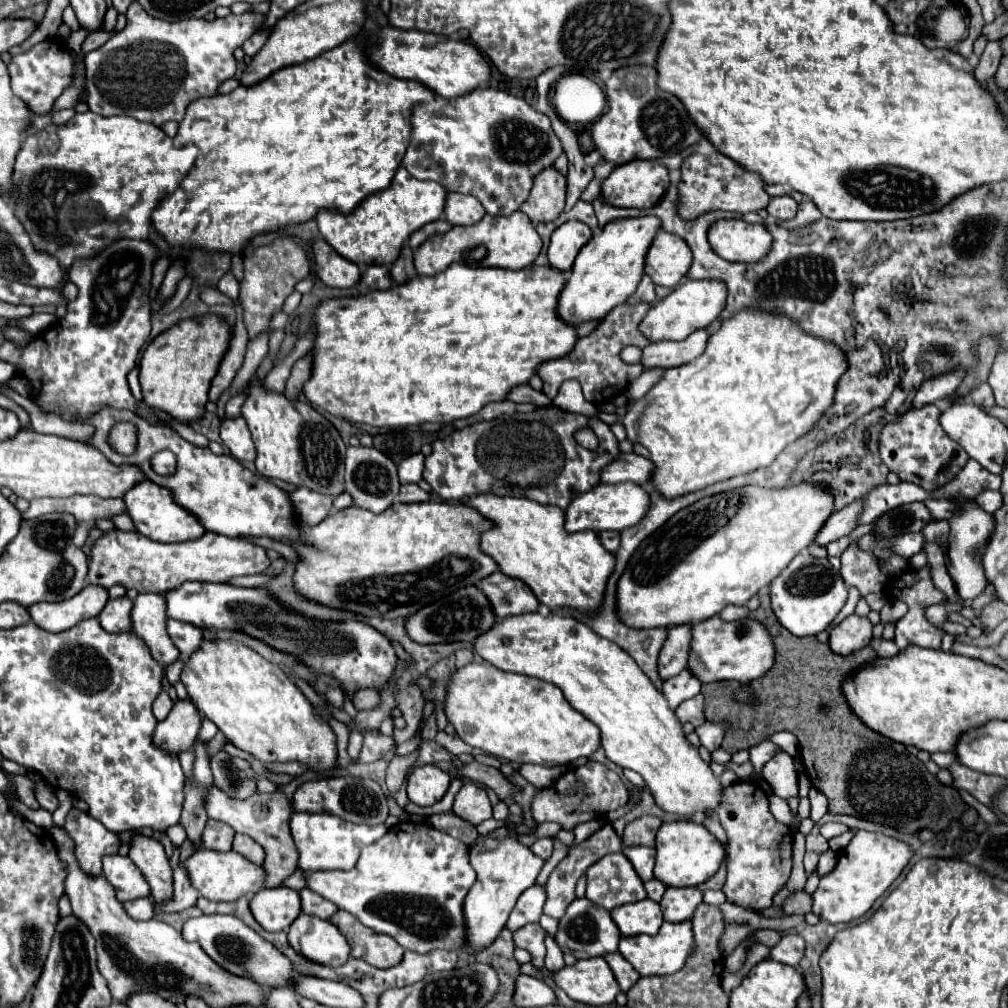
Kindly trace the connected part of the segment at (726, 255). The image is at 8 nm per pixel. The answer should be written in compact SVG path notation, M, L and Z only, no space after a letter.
M719 219L709 229L711 249L727 261L755 263L771 249L771 233L743 219Z

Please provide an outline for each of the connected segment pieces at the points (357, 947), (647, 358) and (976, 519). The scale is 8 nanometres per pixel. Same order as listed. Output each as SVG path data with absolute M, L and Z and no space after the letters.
M337 911L329 917L329 921L343 933L347 943L351 945L351 957L367 961L369 965L379 969L395 967L403 959L403 947L393 937L379 935L363 927L351 913Z
M699 329L683 341L657 341L643 349L641 363L649 369L651 367L663 367L663 369L679 367L699 357L707 341L709 341L707 329Z
M957 499L965 509L963 513L955 515L953 519L949 519L949 525L951 525L951 533L949 533L949 539L947 543L943 545L943 553L945 553L945 559L947 559L947 571L955 583L955 589L959 593L959 597L963 601L971 601L975 599L987 585L987 577L985 577L985 569L983 569L983 563L979 561L977 557L977 549L983 547L993 531L995 531L995 519L993 515L985 513L983 509L979 509L975 505L975 501L965 501L965 499Z

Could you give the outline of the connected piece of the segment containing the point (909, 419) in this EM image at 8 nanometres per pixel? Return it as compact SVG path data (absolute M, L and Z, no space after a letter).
M935 405L909 409L895 423L887 423L883 427L879 441L883 463L893 473L897 473L901 481L915 483L927 491L949 483L969 461L967 453L963 453L963 447L955 443L951 437L947 437L947 433L943 431L939 423L939 415L941 411Z

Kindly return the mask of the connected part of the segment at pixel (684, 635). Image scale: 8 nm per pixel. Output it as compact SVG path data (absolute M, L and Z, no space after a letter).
M691 625L669 627L667 641L659 655L659 675L663 679L677 675L687 667L687 657L691 649Z

